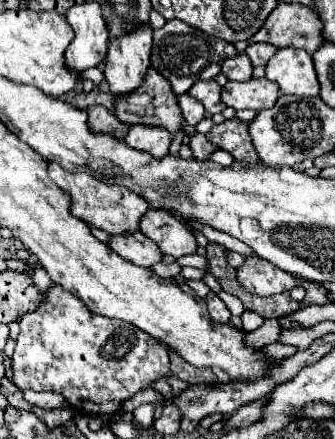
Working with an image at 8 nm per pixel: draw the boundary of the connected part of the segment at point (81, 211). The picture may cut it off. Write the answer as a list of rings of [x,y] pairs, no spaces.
[[[51,161],[47,165],[47,175],[51,177],[53,183],[57,183],[65,193],[69,193],[71,197],[71,213],[73,217],[95,225],[111,235],[119,235],[119,233],[133,233],[139,229],[139,219],[141,215],[149,209],[149,205],[143,201],[143,197],[135,195],[131,189],[115,185],[115,183],[105,183],[99,177],[93,177],[87,171],[77,171],[77,173],[69,173],[65,171],[61,165],[57,165],[55,161]]]

